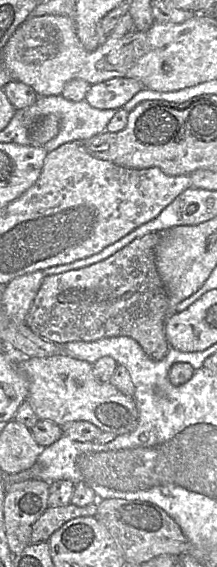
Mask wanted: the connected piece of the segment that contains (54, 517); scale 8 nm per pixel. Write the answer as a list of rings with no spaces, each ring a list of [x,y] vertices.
[[[91,503],[87,506],[66,506],[48,507],[32,526],[31,544],[46,542],[50,536],[63,526],[66,522],[86,516],[95,516],[98,510],[98,503]]]

